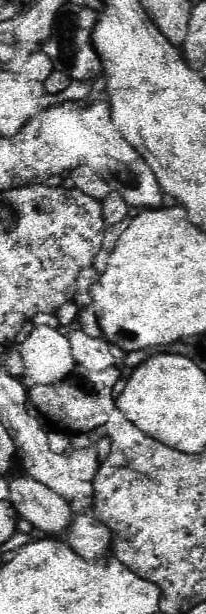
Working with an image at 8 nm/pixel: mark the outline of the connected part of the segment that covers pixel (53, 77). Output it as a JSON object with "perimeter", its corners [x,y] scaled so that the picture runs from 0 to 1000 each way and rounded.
{"perimeter":[[[248,117],[238,121],[238,127],[218,130],[218,143],[228,143],[228,150],[248,150],[248,153],[267,153],[267,150],[296,150],[306,143],[325,143],[335,140],[335,134],[345,134],[345,127],[335,124],[316,124],[316,121],[296,121],[296,117]]]}

